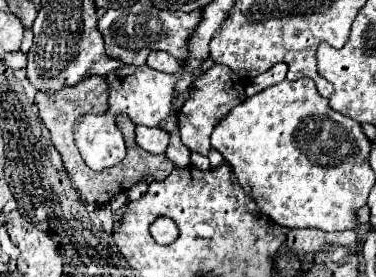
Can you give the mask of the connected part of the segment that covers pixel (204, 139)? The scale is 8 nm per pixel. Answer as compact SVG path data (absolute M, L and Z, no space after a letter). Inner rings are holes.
M214 65L212 69L204 71L200 77L194 81L194 91L186 99L186 103L178 109L178 125L180 125L180 137L182 143L200 155L208 155L210 151L210 133L212 129L230 113L232 107L236 107L244 97L244 85L240 79L232 75L232 71L226 65Z

